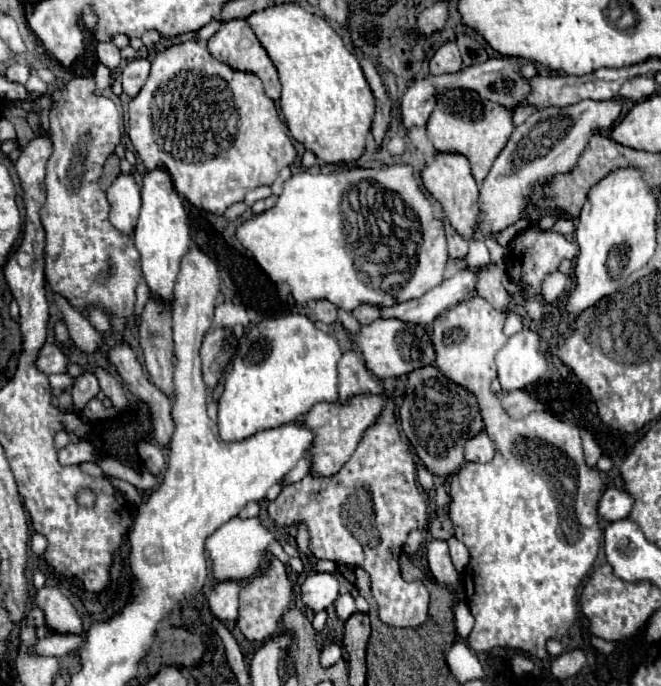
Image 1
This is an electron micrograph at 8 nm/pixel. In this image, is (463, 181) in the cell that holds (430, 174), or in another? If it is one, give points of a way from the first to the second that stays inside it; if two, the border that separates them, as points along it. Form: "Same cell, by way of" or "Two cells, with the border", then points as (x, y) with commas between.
Same cell, by way of (447, 179)

